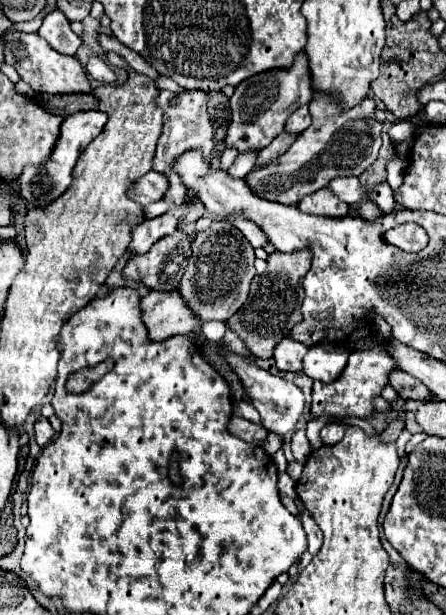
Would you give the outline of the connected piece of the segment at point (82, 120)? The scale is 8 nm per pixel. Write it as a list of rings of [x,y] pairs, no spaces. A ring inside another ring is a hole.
[[[83,111],[71,117],[65,117],[63,129],[59,131],[59,145],[55,145],[55,153],[51,153],[51,157],[43,161],[43,165],[27,165],[27,169],[23,169],[23,173],[19,175],[19,181],[17,181],[19,195],[27,201],[29,209],[45,207],[67,191],[67,187],[71,185],[71,179],[73,179],[71,173],[79,155],[103,131],[105,123],[107,123],[107,115],[101,111]]]

